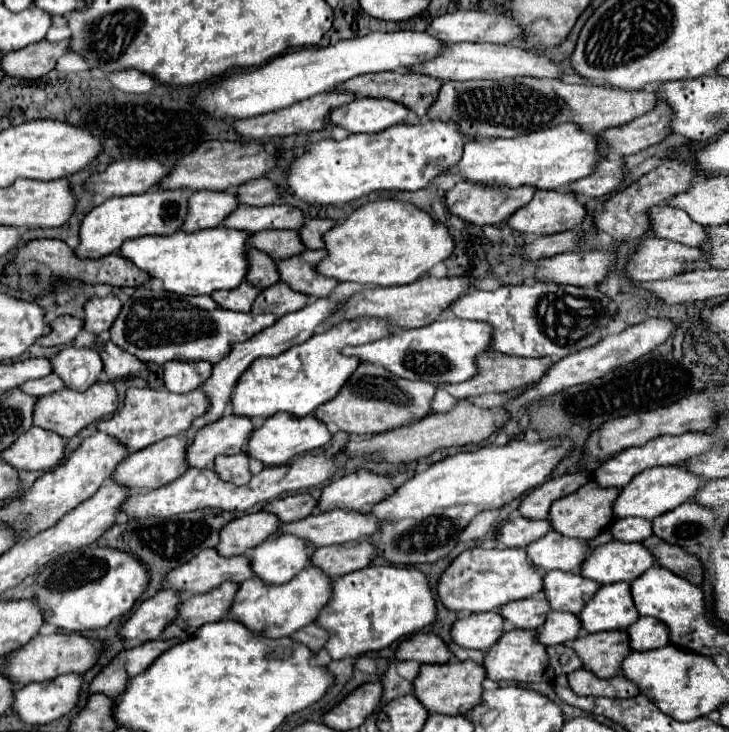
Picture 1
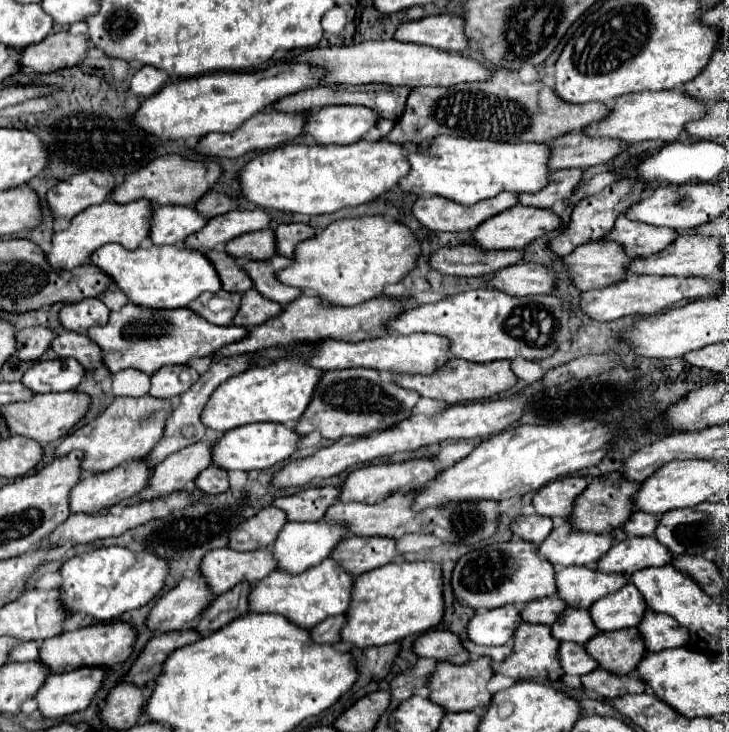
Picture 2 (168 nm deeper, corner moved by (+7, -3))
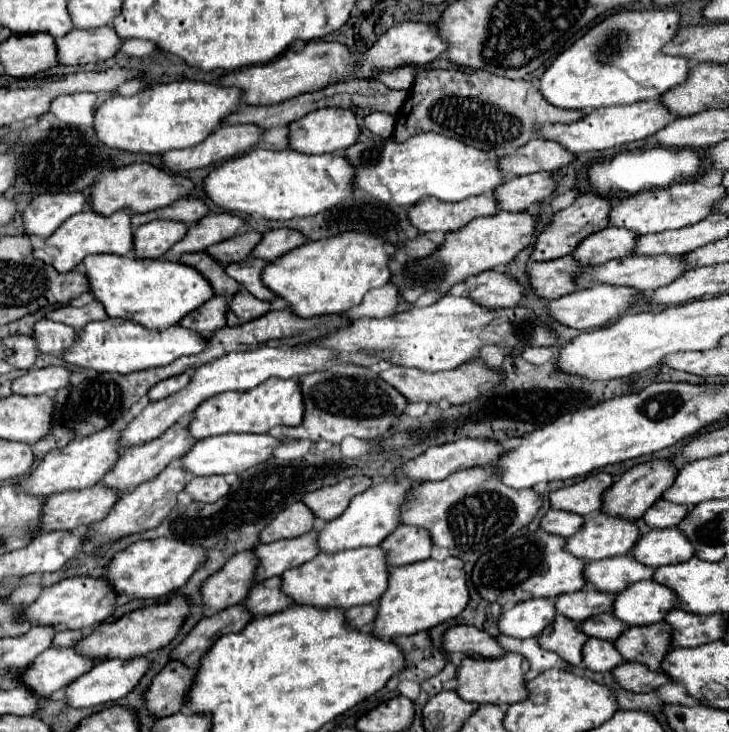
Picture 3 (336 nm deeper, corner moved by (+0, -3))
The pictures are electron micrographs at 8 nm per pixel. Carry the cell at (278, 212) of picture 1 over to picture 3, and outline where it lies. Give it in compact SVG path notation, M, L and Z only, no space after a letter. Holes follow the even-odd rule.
M209 213L203 219L199 219L197 223L189 225L187 235L177 241L163 257L165 259L179 259L185 253L195 253L195 251L203 251L215 243L221 243L229 237L233 237L241 227L243 227L243 219L231 213Z

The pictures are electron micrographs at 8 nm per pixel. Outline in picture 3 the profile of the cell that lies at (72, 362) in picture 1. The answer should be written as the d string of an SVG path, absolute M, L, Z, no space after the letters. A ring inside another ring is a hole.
M43 367L31 369L21 377L13 379L11 391L17 395L43 395L54 397L56 392L69 385L69 369L65 367Z

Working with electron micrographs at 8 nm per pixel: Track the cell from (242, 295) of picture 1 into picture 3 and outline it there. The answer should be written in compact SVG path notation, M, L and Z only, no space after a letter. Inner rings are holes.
M215 295L207 303L197 307L189 315L185 315L185 319L181 319L179 325L187 327L187 329L191 329L191 331L195 331L199 335L207 335L211 331L217 331L217 329L227 325L227 321L225 321L227 305L229 305L227 297Z

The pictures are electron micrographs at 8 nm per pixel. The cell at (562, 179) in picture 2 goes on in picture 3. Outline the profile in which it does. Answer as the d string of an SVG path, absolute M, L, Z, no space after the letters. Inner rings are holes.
M531 173L511 177L503 187L495 187L493 195L499 197L499 209L503 211L525 211L535 201L547 199L555 189L551 173Z

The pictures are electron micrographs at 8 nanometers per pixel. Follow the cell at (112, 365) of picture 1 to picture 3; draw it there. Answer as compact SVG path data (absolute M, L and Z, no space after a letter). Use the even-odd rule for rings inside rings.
M39 319L33 327L33 337L37 339L39 353L51 353L59 357L63 349L71 347L71 343L75 341L75 329L57 321Z

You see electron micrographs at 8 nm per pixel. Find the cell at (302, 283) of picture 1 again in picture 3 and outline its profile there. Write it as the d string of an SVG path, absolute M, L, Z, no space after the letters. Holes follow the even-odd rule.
M247 257L239 263L225 265L225 269L227 269L227 275L231 279L235 279L237 283L241 283L251 295L255 295L257 299L271 301L271 299L275 299L275 295L261 281L261 271L263 271L265 265L267 265L267 261L263 261L263 259Z

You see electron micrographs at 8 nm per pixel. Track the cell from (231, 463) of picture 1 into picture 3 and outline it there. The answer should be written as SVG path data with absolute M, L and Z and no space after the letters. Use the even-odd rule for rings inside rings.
M211 475L211 477L193 477L187 485L185 491L193 497L193 501L199 503L215 503L223 495L227 495L229 485L223 477Z

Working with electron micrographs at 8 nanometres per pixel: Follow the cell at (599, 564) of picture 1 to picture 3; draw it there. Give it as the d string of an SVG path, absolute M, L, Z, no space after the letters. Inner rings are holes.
M669 527L663 531L651 529L649 533L645 533L633 547L631 555L643 565L661 567L689 561L695 555L695 549L691 547L691 541L683 535L683 531L679 531L677 527Z

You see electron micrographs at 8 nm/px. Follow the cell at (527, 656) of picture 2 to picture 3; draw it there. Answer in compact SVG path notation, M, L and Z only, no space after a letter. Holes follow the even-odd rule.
M557 615L553 625L545 627L539 635L539 645L543 649L559 653L571 665L579 665L583 661L583 645L587 639L589 635L579 631L577 623L563 615Z

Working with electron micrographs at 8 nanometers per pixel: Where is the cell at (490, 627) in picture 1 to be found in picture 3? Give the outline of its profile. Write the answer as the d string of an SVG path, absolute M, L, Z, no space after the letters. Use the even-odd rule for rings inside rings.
M551 599L521 601L503 611L499 619L499 631L517 639L537 637L547 625L553 623L557 611Z

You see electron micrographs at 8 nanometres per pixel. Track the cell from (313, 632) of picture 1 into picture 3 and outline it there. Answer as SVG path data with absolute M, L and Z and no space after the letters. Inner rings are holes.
M359 605L359 607L351 607L347 611L347 623L353 627L353 629L367 629L369 625L373 625L375 621L375 615L377 615L377 605Z

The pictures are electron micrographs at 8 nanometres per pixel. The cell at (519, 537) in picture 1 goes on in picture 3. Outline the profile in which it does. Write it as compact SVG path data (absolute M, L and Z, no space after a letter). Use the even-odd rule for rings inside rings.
M549 509L547 515L541 521L541 527L549 533L561 535L561 537L571 537L575 529L583 525L583 517L569 513L569 511L559 511L559 509Z

